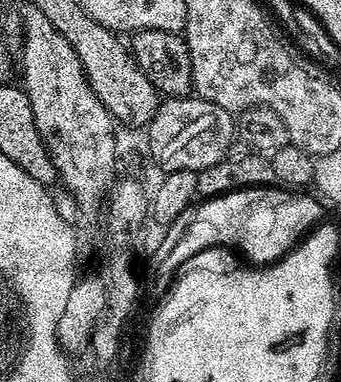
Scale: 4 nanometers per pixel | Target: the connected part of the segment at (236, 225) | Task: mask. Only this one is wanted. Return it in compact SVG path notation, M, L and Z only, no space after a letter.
M275 185L248 186L217 197L206 198L200 203L192 210L190 221L178 236L177 244L159 259L161 261L153 275L151 287L155 297L164 296L169 291L181 266L199 251L229 248L239 252L243 257L245 255L244 258L252 264L273 264L313 229L319 210L323 207L319 199L305 194L305 191L294 191Z

